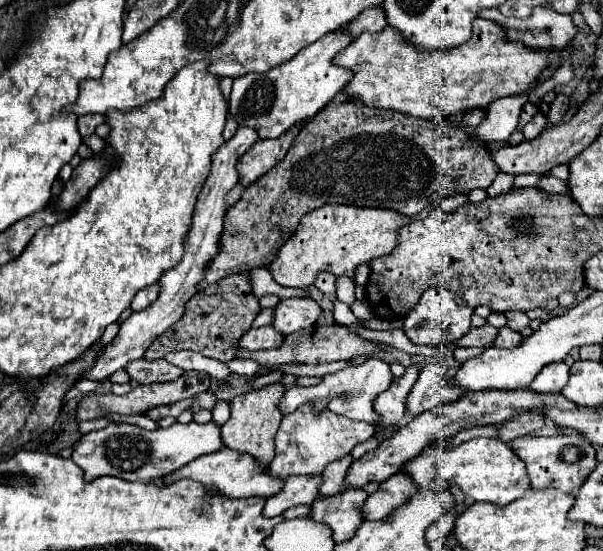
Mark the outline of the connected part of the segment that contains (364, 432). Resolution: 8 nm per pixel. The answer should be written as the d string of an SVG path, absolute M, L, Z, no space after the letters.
M308 403L300 405L292 415L286 415L276 433L276 457L268 471L276 479L288 479L292 475L320 475L324 467L352 453L352 449L370 439L374 427L364 421L354 421L332 411L324 411L318 417L308 413Z

